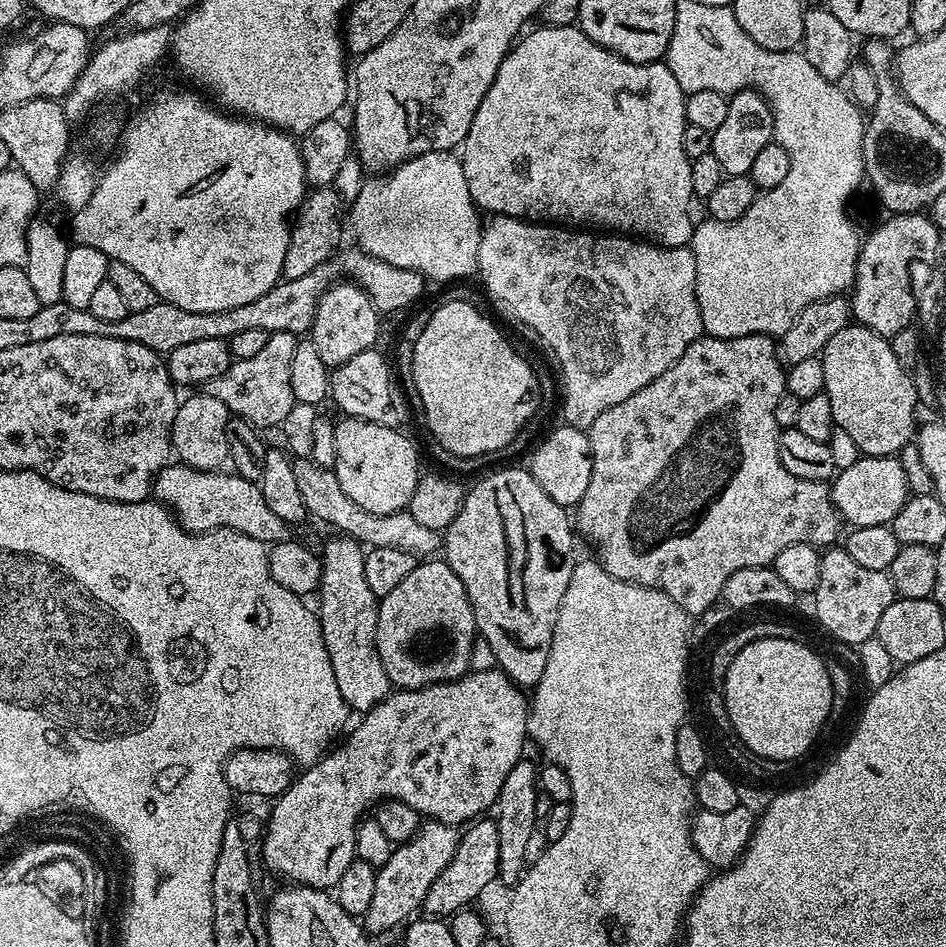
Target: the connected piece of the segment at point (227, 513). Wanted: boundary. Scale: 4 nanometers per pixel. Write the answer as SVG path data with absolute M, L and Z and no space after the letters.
M172 462L158 473L152 491L155 499L176 517L177 524L187 532L213 532L216 528L229 528L266 546L289 539L290 525L270 511L266 498L262 498L259 483L226 471L204 471Z

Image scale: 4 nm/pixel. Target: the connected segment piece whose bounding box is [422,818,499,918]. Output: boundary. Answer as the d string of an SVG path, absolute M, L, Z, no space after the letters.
M480 818L469 823L460 832L458 850L450 858L450 866L434 878L434 886L426 894L422 908L429 917L448 918L452 913L469 907L497 879L498 866L498 826L495 819Z

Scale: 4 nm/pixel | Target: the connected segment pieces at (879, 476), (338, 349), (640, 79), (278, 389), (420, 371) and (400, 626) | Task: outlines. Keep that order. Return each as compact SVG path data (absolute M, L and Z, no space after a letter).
M861 455L854 466L846 466L837 471L830 487L832 501L840 511L841 521L852 528L891 525L894 514L902 510L910 495L906 474L896 456Z
M336 282L324 291L324 296L318 302L314 322L310 329L310 338L322 362L326 362L329 370L335 370L350 358L362 354L367 348L376 348L376 339L380 336L381 313L377 312L374 302L351 282Z
M576 24L543 27L534 29L532 33L529 31L523 38L517 39L514 47L506 54L502 66L498 66L498 74L490 90L486 90L486 98L482 98L478 114L474 114L474 122L470 122L470 130L462 145L462 159L472 203L477 209L485 213L488 211L488 214L513 216L516 220L529 222L547 222L552 226L571 226L576 230L599 230L604 234L639 238L659 244L661 248L683 248L691 245L694 227L694 197L690 186L692 161L686 158L686 150L682 150L686 94L682 86L678 86L678 78L674 78L667 63L639 64L606 50L601 44L594 43Z
M273 332L266 347L254 358L233 360L231 366L213 380L210 392L222 400L233 417L245 420L257 430L283 425L286 414L295 406L294 389L290 387L290 362L294 359L297 333Z
M452 300L441 308L431 309L426 330L422 330L414 346L412 369L415 395L420 396L424 420L433 438L456 456L484 456L506 447L540 404L540 384L531 366L474 305L464 300Z
M428 558L417 563L416 568L379 601L376 649L378 658L382 658L389 685L397 689L425 688L467 676L473 667L472 647L475 644L478 644L478 633L470 598L466 598L466 590L458 574L454 574L443 559Z

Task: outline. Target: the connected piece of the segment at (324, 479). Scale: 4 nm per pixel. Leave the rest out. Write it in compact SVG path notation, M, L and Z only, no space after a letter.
M300 458L294 463L294 478L298 482L302 502L306 502L309 517L313 521L316 519L329 524L332 530L350 537L351 540L357 540L361 546L367 546L369 549L406 550L417 558L428 558L441 551L441 533L422 526L408 511L374 514L370 510L362 510L362 506L358 506L358 502L354 502L354 498L350 498L350 494L342 490L342 482L338 482L332 468L323 468L311 458Z

